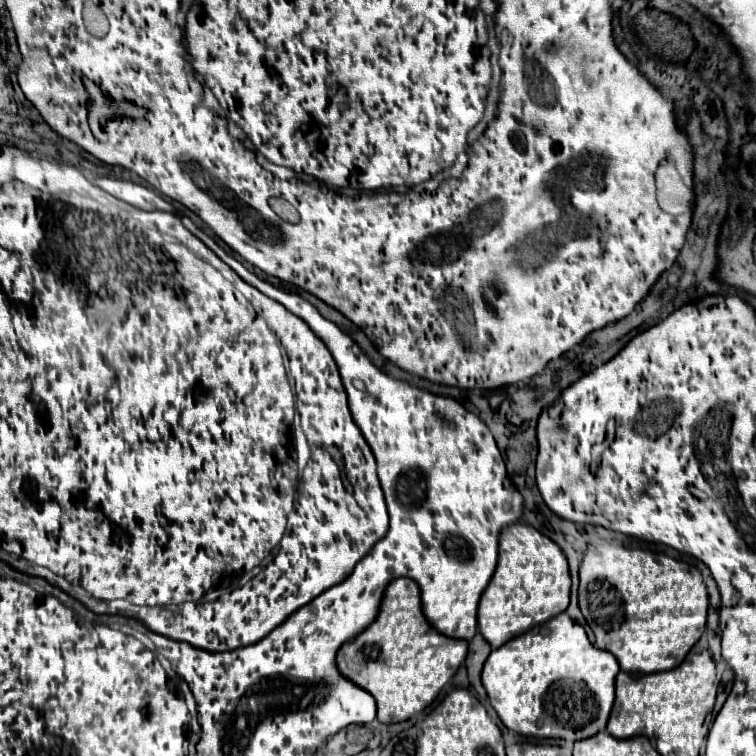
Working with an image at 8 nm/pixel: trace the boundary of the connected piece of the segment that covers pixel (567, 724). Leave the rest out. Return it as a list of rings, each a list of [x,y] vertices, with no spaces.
[[[563,612],[493,650],[483,668],[483,686],[509,730],[575,742],[605,730],[615,700],[617,672],[619,662],[595,648],[583,626]]]

